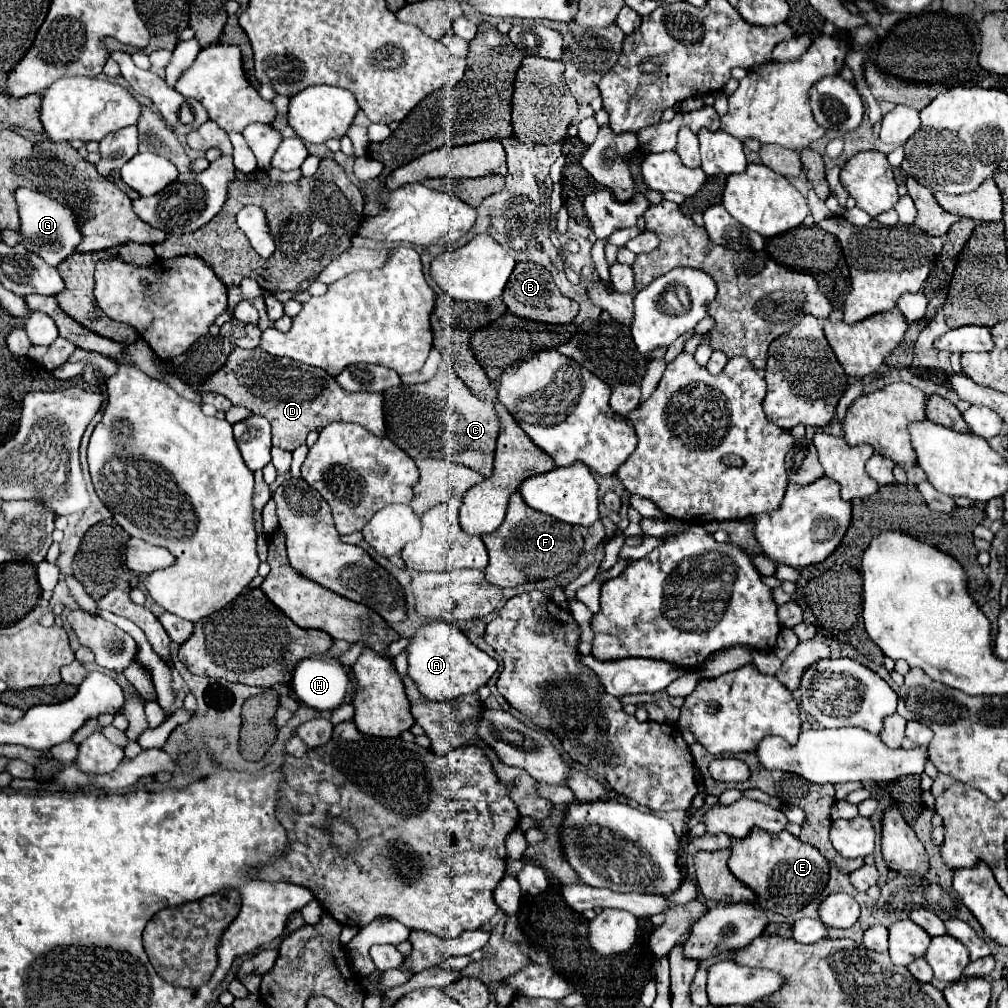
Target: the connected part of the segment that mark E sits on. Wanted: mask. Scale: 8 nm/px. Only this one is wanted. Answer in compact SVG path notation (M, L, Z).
M752 829L744 839L732 839L732 855L728 867L744 885L754 889L756 903L762 911L772 911L780 915L794 915L816 899L826 883L830 863L822 857L818 849L802 843L788 831L766 833L762 829Z

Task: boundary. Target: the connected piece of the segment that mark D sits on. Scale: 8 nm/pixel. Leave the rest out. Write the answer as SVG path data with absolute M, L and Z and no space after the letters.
M234 347L226 365L206 383L206 391L216 391L232 401L266 417L272 423L272 445L294 451L306 443L306 435L334 421L358 423L374 435L384 435L384 393L346 393L326 371L284 357L272 357L260 349Z

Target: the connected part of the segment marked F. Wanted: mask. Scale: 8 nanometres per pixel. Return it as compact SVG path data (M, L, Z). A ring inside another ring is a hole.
M512 493L504 523L488 535L482 535L490 563L484 569L486 581L496 587L518 587L530 581L552 579L578 565L584 551L584 537L568 523L528 507L520 493Z

